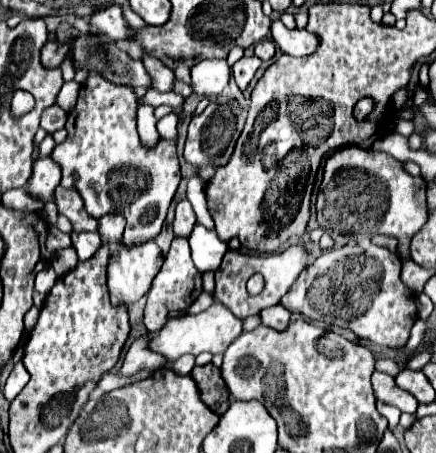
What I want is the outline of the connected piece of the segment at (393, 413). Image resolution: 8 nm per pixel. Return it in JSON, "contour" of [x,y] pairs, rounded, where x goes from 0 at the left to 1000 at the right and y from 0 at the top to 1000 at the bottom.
{"contour":[[[867,885],[867,907],[876,907],[876,916],[890,925],[890,947],[904,951],[913,938],[913,925],[917,925],[917,907],[904,894],[876,890],[876,885]]]}

